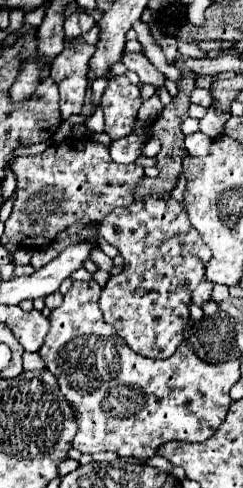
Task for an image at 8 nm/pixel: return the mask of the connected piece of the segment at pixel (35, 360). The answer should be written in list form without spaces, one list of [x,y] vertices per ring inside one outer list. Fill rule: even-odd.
[[[25,352],[23,354],[23,370],[37,370],[37,368],[45,368],[45,362],[41,360],[41,356],[37,352]]]

